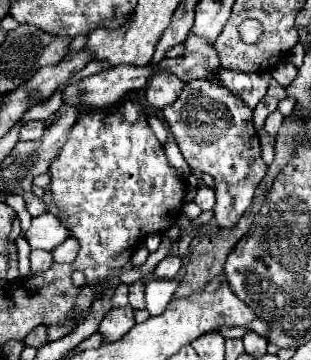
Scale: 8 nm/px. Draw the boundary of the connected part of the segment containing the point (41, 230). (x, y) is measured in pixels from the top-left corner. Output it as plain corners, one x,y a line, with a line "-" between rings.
52,212
40,214
38,218
32,218
32,226
26,232
26,240
30,248
40,248
40,250
54,250
60,246
66,238
70,236
68,226

